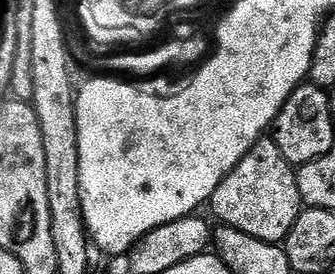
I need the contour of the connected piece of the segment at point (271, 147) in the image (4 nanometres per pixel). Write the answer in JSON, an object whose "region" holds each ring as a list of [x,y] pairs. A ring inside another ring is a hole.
{"region":[[[260,137],[248,154],[233,168],[233,172],[229,172],[229,176],[225,176],[221,184],[217,184],[209,203],[209,209],[220,218],[218,221],[222,225],[239,229],[243,233],[248,233],[249,236],[256,237],[259,241],[286,243],[299,211],[304,209],[301,192],[297,188],[296,173],[296,167],[288,163],[285,156],[281,154],[281,149],[275,143],[274,137]]]}

